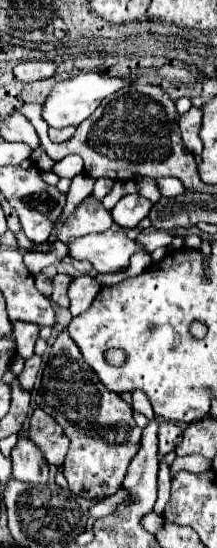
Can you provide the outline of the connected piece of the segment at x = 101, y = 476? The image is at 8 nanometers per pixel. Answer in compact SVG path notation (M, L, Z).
M66 331L52 345L36 403L62 425L72 441L62 471L70 491L82 497L114 495L126 477L132 457L138 453L140 427L132 419L132 407L98 381L98 375L90 371L90 365L86 365L78 345Z

